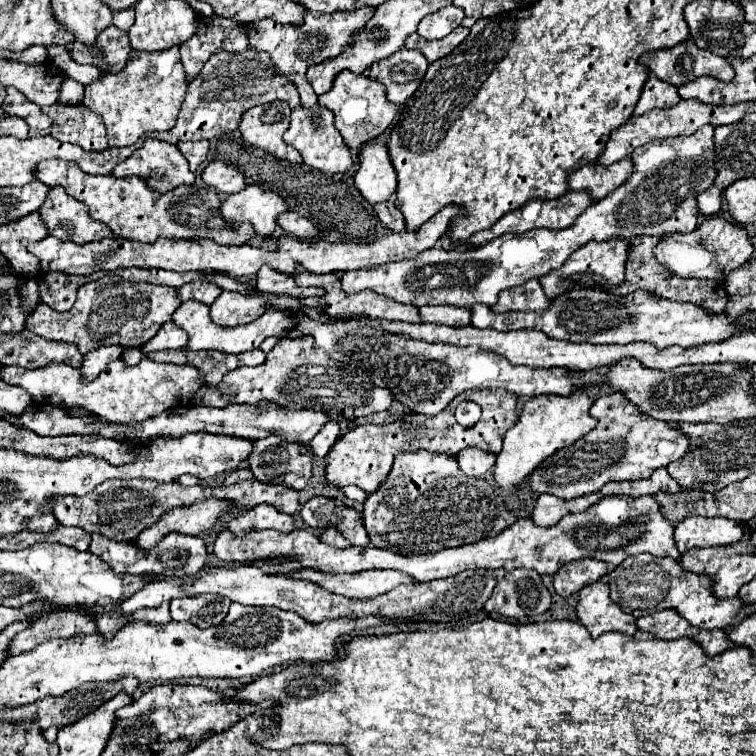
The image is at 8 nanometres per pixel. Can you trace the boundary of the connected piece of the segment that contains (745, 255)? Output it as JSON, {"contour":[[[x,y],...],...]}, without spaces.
{"contour":[[[715,215],[705,219],[703,225],[691,233],[665,235],[663,241],[655,247],[655,253],[657,261],[663,267],[669,267],[669,271],[679,277],[723,281],[733,269],[741,267],[751,259],[753,245],[743,227],[739,227],[737,223],[729,223],[721,215]]]}

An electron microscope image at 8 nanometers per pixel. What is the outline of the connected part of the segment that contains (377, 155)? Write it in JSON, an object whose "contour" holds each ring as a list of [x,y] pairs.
{"contour":[[[383,143],[367,145],[359,151],[359,171],[355,187],[371,205],[387,201],[397,189],[397,173]]]}

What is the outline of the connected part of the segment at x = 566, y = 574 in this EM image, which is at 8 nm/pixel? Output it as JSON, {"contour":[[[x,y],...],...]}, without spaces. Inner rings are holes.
{"contour":[[[579,559],[567,563],[553,575],[553,587],[561,597],[571,597],[585,585],[591,585],[593,581],[605,577],[607,573],[609,573],[607,563],[601,563],[597,559]]]}

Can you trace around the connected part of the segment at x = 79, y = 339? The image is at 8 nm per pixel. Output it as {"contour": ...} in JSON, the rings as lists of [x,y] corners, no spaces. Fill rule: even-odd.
{"contour":[[[99,281],[87,283],[79,289],[77,301],[71,311],[61,313],[53,311],[41,303],[25,321],[25,329],[35,335],[51,341],[75,343],[81,355],[103,347],[103,345],[121,345],[121,347],[143,347],[163,323],[171,321],[173,311],[181,305],[177,291],[161,285],[131,285],[121,281],[119,285],[103,285]]]}

